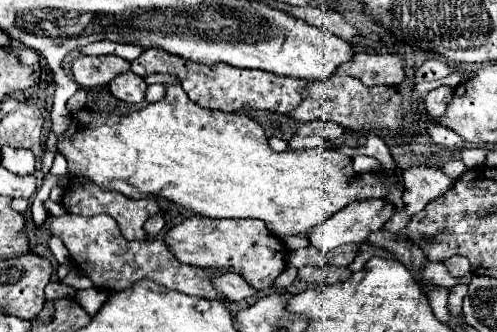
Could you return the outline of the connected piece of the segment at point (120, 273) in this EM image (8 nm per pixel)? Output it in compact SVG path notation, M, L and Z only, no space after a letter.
M64 213L60 217L48 215L42 227L32 225L34 231L46 229L48 233L54 233L54 237L62 239L66 245L74 265L98 287L98 289L110 289L110 291L122 291L130 289L130 285L142 281L142 279L152 279L158 285L180 291L186 295L196 295L204 299L220 299L210 283L212 275L220 275L222 271L218 269L200 269L192 267L186 263L180 263L174 253L170 253L168 245L160 241L158 237L148 237L144 241L126 241L118 229L118 223L110 215L92 215L92 217L82 217L82 215L72 215Z

